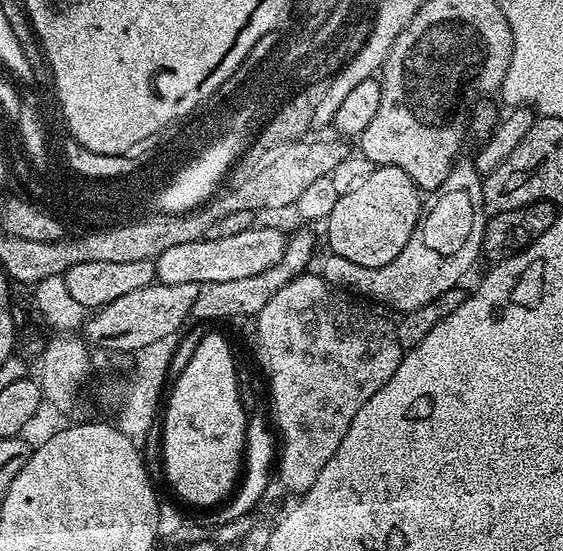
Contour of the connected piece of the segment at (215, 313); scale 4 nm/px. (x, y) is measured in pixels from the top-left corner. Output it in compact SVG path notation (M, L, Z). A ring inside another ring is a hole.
M296 232L293 236L289 235L280 259L266 270L262 270L262 274L250 274L250 278L230 278L230 282L214 282L203 285L198 294L198 302L194 302L192 307L191 319L193 321L236 320L239 316L255 318L262 310L262 306L266 306L266 302L270 302L270 298L274 298L274 294L278 294L278 290L282 290L282 286L286 286L286 282L290 282L295 276L301 275L307 269L304 267L311 260L311 234Z

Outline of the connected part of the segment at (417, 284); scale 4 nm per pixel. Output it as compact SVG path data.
M457 162L446 182L427 193L414 234L410 234L410 242L402 246L402 254L398 254L394 262L386 262L381 268L358 266L358 262L328 254L318 272L331 288L357 297L365 296L360 297L365 301L377 300L393 308L396 314L418 310L418 306L434 302L438 294L446 294L446 290L457 287L460 279L471 270L472 263L481 259L485 223L482 173L476 169L475 163Z

